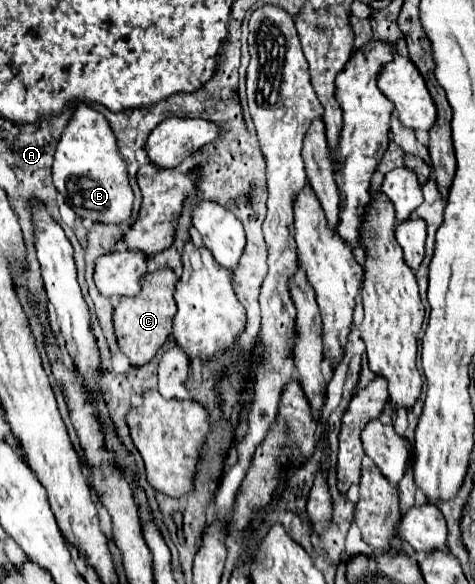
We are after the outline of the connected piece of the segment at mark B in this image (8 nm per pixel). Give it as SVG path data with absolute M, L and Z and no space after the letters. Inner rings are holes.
M86 103L78 105L56 145L52 177L58 193L78 217L116 225L130 219L134 193L128 183L126 163L118 153L116 137L106 117Z

